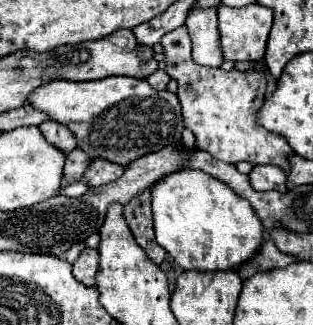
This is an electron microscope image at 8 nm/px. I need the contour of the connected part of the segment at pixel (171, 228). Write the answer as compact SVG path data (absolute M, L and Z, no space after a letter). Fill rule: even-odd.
M178 170L160 178L152 186L152 218L156 242L184 268L184 270L234 270L234 266L252 258L262 246L262 222L254 214L250 202L238 198L226 184L204 174L202 170Z

